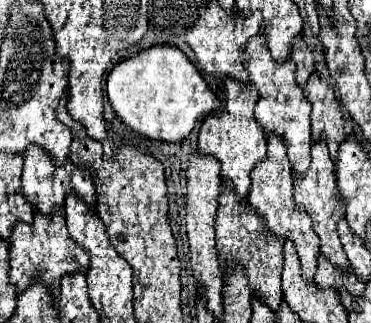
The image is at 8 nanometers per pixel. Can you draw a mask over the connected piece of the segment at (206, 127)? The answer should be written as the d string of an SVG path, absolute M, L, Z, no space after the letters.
M227 77L227 81L223 83L225 83L225 95L227 95L225 105L219 111L205 117L199 131L199 153L213 155L215 159L219 159L221 179L229 181L233 189L237 191L237 195L245 199L251 185L251 169L257 161L265 159L267 143L265 143L263 129L259 129L259 123L253 117L257 93L251 81L247 85L239 85L239 81L231 81L231 77Z

